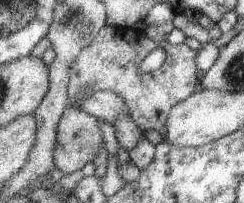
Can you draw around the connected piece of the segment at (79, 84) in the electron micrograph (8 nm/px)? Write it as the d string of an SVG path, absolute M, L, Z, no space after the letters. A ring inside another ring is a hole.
M107 24L96 40L86 46L72 64L70 101L80 108L84 95L96 90L112 90L126 100L130 115L144 133L156 130L160 135L166 134L172 109L202 87L202 73L196 66L196 53L196 50L184 43L173 45L168 41L154 42L140 31L124 30ZM160 47L166 49L166 62L150 74L140 74L142 61Z

